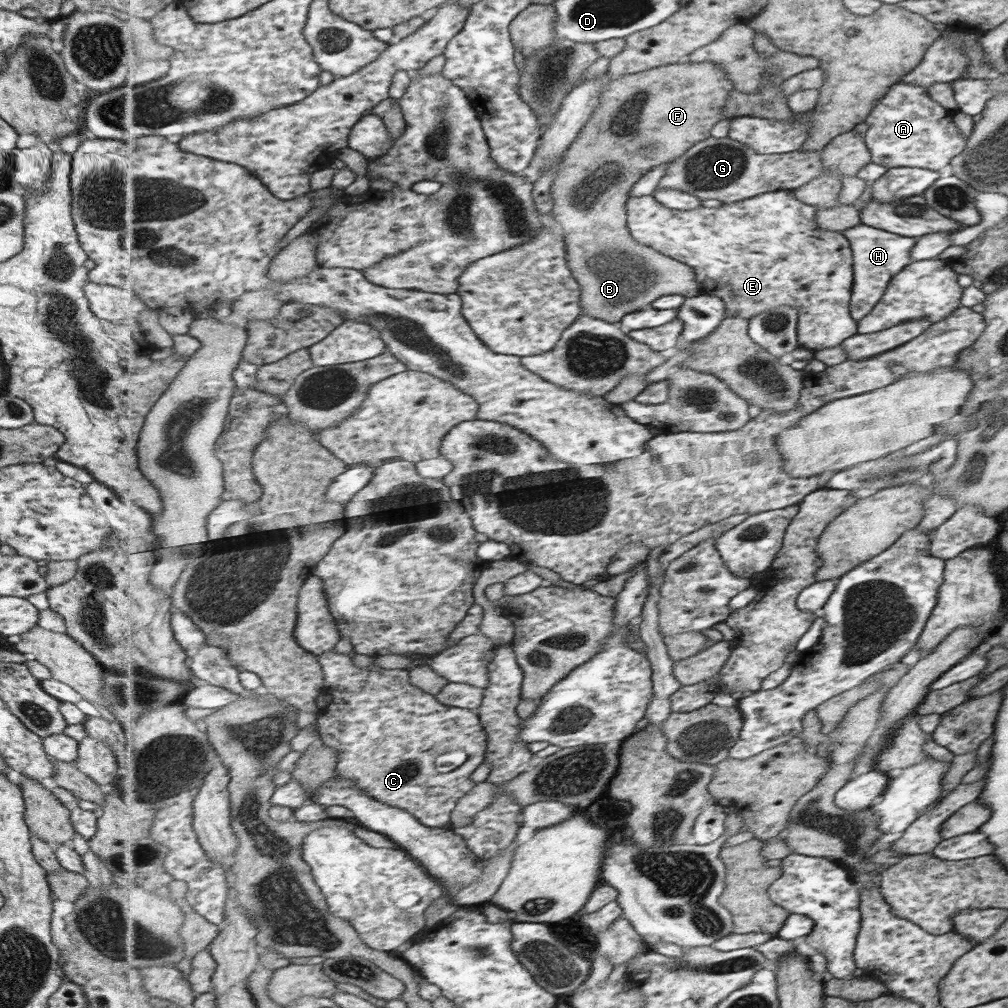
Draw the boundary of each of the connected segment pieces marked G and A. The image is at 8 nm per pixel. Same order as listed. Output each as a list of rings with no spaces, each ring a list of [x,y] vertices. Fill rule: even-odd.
[[[731,137],[707,138],[689,149],[685,156],[672,161],[658,188],[684,190],[703,200],[735,204],[769,191],[795,190],[824,174],[819,153],[798,151],[764,155]]]
[[[901,81],[892,84],[864,119],[868,124],[866,143],[871,154],[871,163],[883,166],[886,170],[906,167],[938,172],[964,150],[966,139],[956,129],[955,121],[952,118],[954,112],[944,110],[939,103],[929,98],[928,94],[925,94],[925,87],[913,86]]]

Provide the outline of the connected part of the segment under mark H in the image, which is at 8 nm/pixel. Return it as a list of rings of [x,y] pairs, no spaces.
[[[861,223],[844,230],[841,234],[850,242],[852,251],[853,285],[848,310],[851,312],[851,317],[858,321],[876,306],[884,290],[891,284],[891,278],[912,261],[911,250],[918,237],[893,234],[891,231]]]

